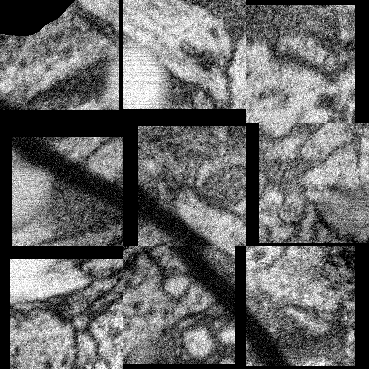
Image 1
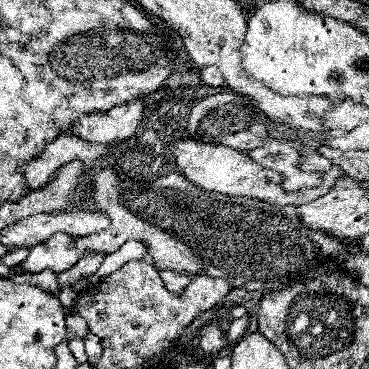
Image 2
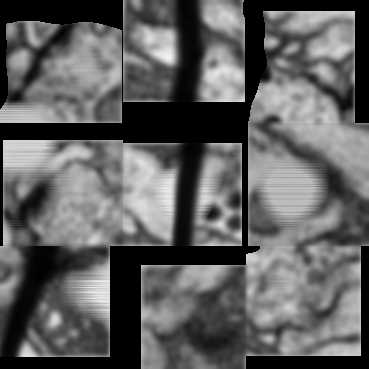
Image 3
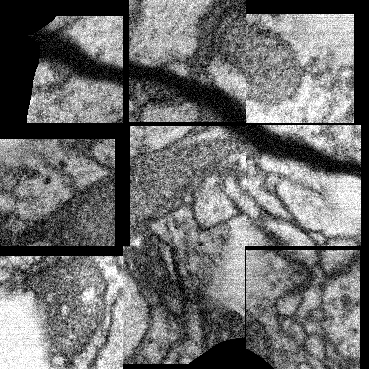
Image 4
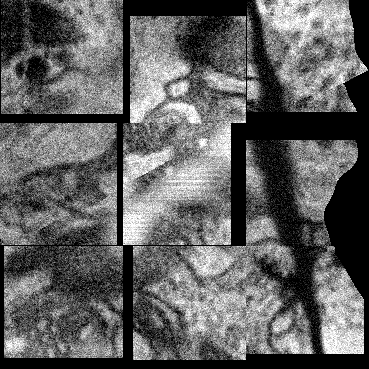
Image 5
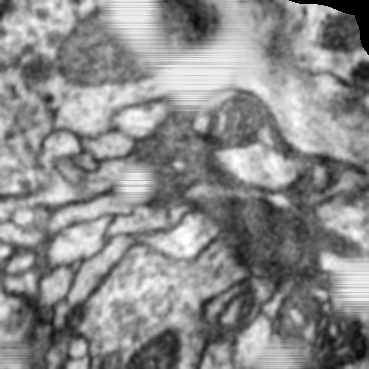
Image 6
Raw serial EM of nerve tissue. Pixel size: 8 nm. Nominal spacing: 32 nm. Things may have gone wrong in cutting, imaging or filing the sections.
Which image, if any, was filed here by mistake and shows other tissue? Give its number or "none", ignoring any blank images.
none

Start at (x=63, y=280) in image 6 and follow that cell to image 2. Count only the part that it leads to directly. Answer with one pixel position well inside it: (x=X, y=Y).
(x=46, y=279)

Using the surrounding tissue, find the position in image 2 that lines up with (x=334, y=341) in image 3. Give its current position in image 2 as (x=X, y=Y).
(x=42, y=214)

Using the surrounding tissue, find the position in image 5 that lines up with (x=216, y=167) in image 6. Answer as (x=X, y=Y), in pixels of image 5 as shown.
(x=138, y=190)

